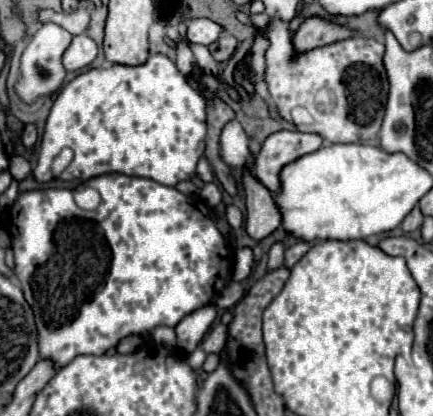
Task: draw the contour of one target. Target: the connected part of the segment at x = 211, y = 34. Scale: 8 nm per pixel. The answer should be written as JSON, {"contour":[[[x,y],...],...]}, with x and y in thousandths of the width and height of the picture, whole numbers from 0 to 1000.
{"contour":[[[446,43],[432,53],[432,96],[441,106],[483,111],[487,101],[501,96],[506,82],[510,82],[510,63],[478,43]]]}

